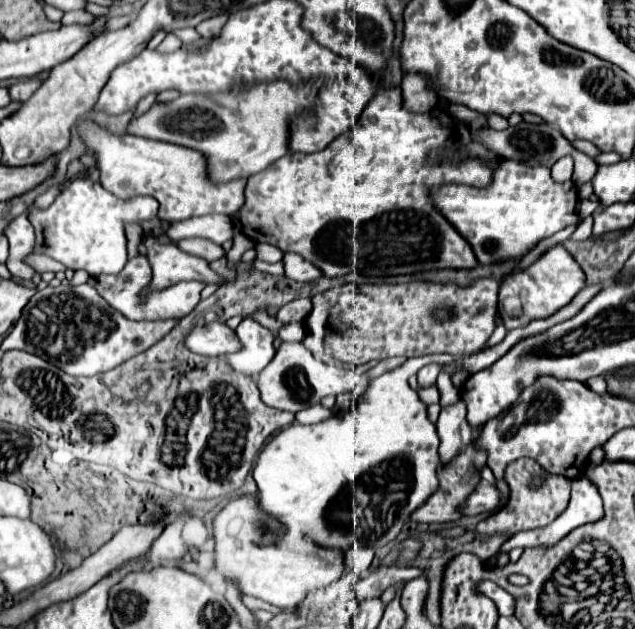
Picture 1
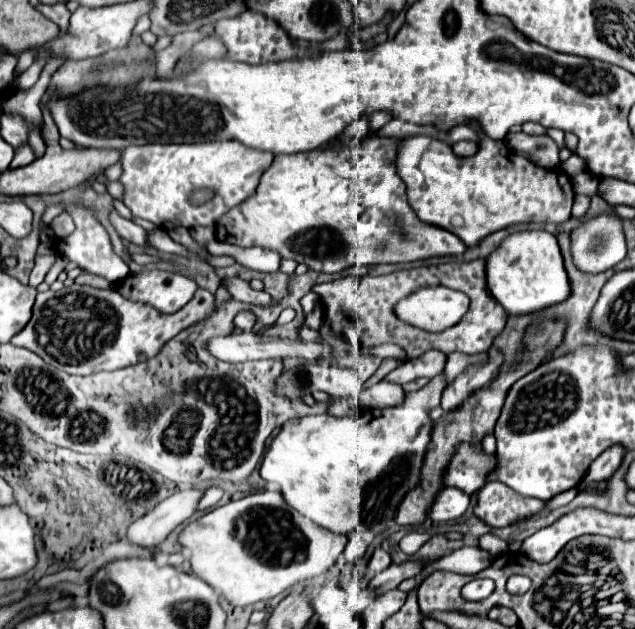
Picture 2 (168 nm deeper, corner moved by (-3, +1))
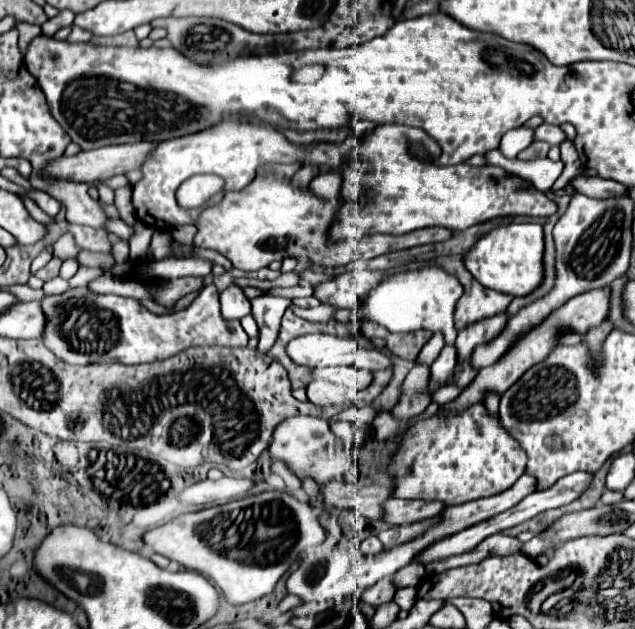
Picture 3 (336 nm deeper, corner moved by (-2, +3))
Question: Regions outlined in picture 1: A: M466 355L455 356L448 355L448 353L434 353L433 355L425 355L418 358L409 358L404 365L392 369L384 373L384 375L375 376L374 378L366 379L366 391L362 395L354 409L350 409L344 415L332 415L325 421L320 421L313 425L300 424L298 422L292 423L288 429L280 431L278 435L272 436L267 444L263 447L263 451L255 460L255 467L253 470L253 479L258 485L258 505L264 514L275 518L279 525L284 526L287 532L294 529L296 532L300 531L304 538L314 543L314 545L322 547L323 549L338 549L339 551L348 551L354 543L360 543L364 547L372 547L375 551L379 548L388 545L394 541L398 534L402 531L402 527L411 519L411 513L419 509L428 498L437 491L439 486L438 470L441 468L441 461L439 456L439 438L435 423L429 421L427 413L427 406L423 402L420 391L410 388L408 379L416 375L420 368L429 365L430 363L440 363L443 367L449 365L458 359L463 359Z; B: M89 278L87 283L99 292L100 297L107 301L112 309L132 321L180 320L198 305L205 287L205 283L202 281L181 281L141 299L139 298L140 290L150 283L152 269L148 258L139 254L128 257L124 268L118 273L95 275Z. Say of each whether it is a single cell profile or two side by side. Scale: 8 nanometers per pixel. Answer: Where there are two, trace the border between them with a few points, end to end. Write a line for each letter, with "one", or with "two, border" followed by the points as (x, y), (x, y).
A: one
B: one

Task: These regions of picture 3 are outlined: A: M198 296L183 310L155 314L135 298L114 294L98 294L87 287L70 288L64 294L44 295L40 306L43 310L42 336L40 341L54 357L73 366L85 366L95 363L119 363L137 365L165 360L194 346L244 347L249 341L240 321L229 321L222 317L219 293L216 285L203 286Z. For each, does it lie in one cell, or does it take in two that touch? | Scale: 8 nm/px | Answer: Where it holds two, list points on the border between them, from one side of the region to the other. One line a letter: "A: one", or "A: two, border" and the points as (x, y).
A: one

